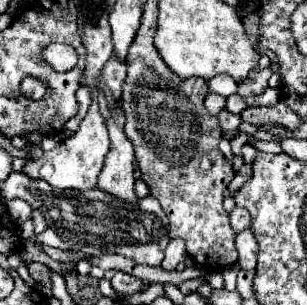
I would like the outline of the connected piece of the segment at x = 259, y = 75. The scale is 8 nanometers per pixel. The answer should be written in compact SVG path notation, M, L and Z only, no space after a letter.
M270 67L268 69L254 71L254 75L248 75L246 81L240 81L238 83L238 95L248 97L248 95L260 95L260 93L264 93L266 87L268 87L270 75L272 75Z

